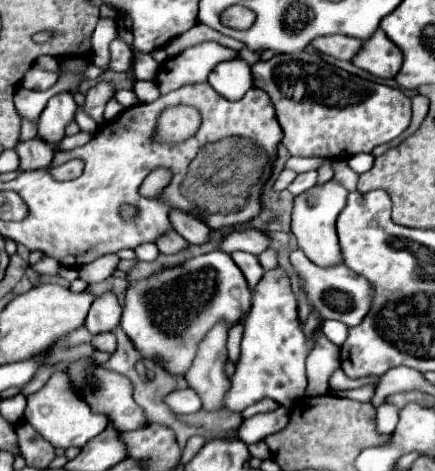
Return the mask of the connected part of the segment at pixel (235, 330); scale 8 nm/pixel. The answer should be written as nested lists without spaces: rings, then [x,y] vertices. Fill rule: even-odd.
[[[243,319],[239,323],[235,323],[229,329],[229,341],[227,341],[227,351],[229,351],[229,359],[235,363],[239,359],[239,343],[241,343],[241,327],[243,327]]]

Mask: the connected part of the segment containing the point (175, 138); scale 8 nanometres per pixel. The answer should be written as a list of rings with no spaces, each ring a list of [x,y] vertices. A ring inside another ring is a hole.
[[[175,105],[165,109],[157,119],[155,139],[159,143],[183,143],[201,127],[201,113],[189,105]]]

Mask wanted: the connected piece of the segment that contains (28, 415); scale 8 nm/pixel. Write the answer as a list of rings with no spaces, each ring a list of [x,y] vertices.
[[[53,373],[53,377],[33,395],[27,397],[27,407],[23,413],[23,419],[33,425],[41,437],[45,437],[53,447],[83,447],[93,435],[99,435],[107,427],[105,415],[97,415],[91,411],[91,407],[73,391],[73,385],[69,383],[65,373]]]

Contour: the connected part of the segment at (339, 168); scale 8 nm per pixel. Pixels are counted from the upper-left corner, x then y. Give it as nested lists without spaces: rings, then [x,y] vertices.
[[[337,161],[337,163],[335,163],[335,179],[337,179],[347,191],[353,191],[353,189],[357,187],[359,175],[347,165],[347,161]]]

